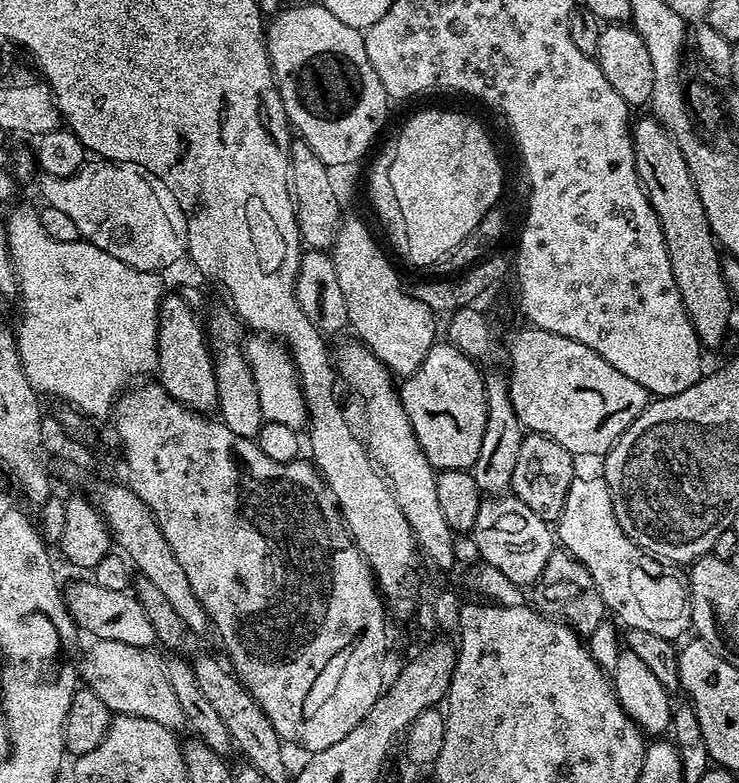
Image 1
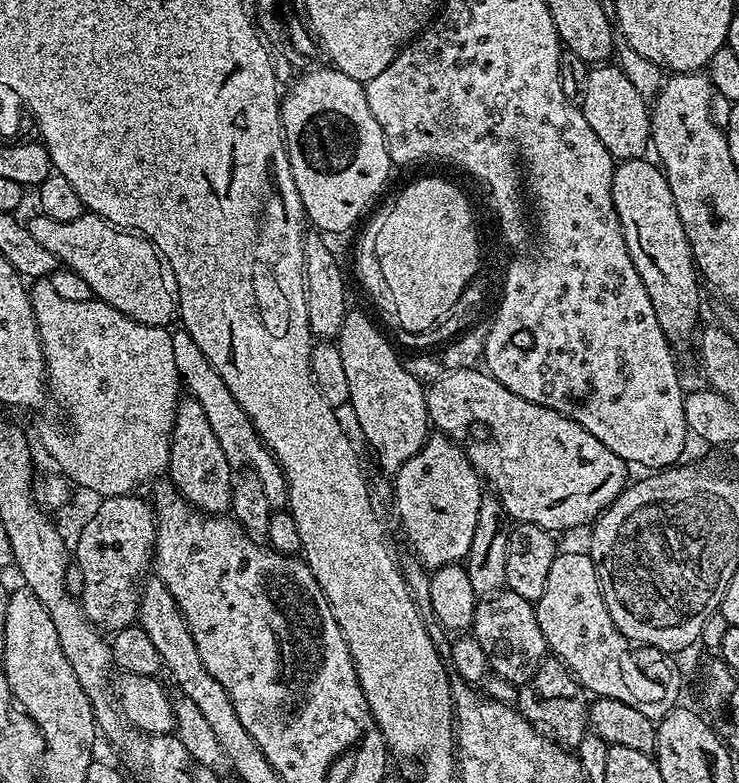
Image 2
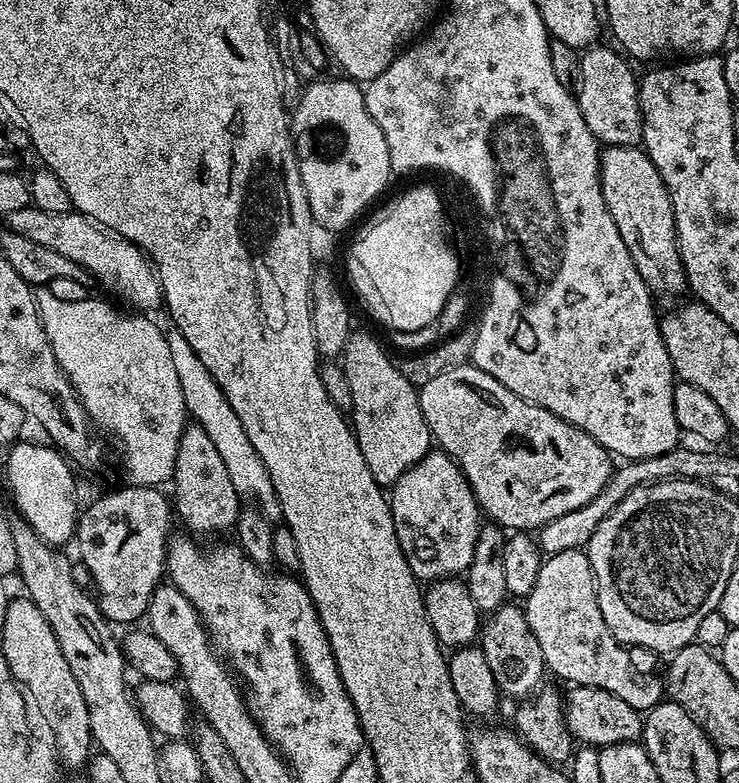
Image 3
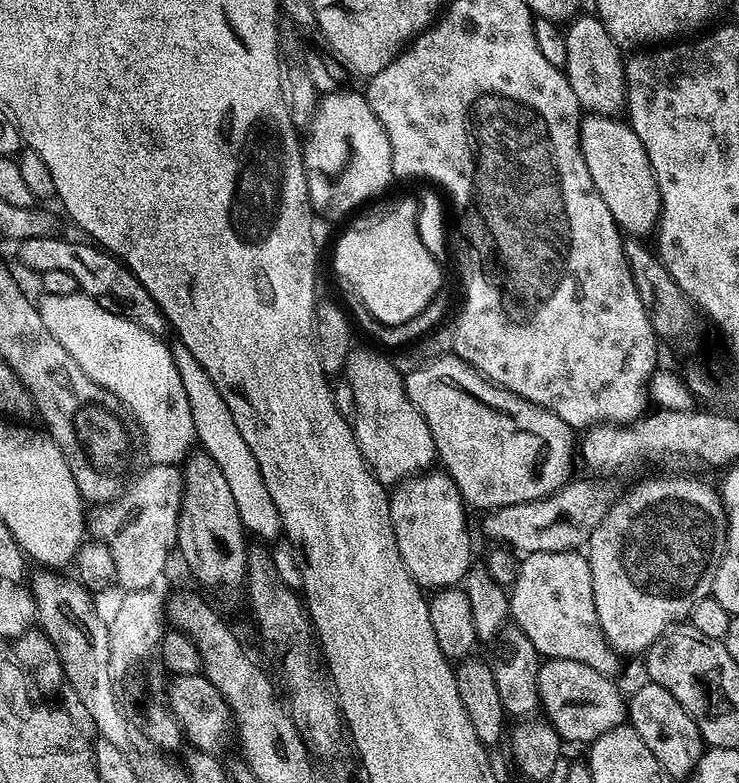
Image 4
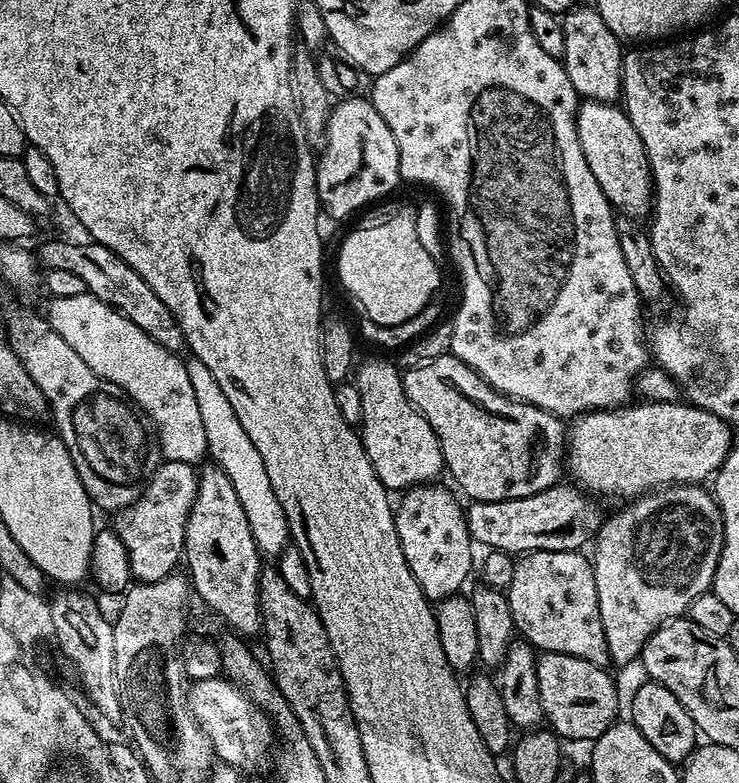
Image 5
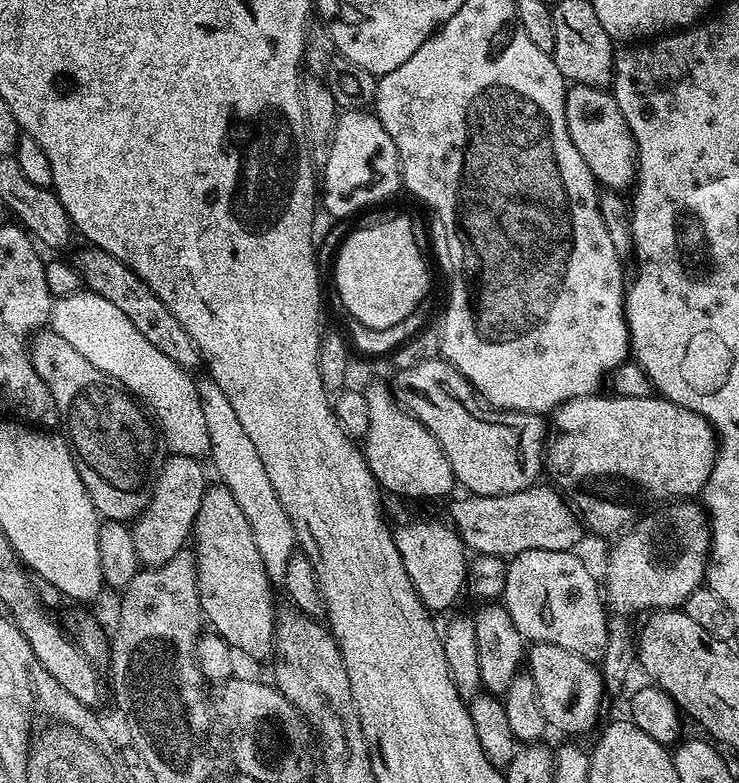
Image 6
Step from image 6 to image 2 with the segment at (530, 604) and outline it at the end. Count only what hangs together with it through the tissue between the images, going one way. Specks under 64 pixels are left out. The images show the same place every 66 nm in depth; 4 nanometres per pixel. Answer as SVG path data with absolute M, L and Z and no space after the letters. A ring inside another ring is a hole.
M561 551L554 558L550 566L550 574L546 574L546 582L542 590L542 598L534 602L536 609L535 627L538 626L539 635L544 636L547 647L569 669L575 673L580 672L578 676L579 683L589 688L597 697L606 699L622 700L626 695L625 686L621 681L621 667L619 662L626 655L626 641L616 625L612 623L610 614L607 612L606 602L603 600L602 590L598 578L598 567L596 561L590 557L587 551L582 552L564 552Z

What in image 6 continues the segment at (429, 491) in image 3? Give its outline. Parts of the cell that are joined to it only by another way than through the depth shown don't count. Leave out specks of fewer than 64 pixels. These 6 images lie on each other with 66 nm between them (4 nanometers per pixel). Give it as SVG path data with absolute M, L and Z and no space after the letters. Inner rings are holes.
M412 520L400 529L397 527L394 535L398 554L402 554L402 562L406 566L406 574L410 574L410 582L428 611L439 614L443 608L450 607L459 598L460 591L465 591L470 576L469 553L455 527L448 522L443 524L440 520Z

